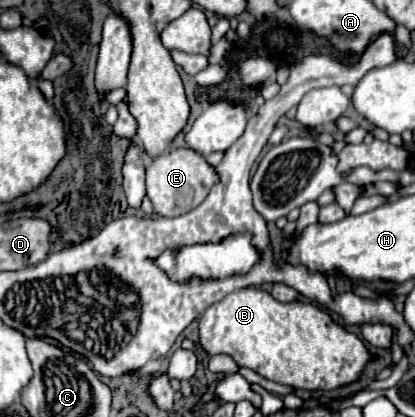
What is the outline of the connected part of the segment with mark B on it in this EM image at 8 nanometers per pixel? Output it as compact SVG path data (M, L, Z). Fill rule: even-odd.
M256 287L232 291L222 301L210 305L200 315L200 343L210 355L228 353L238 365L250 367L280 385L306 391L334 391L350 385L360 379L364 367L376 357L352 331L332 321L330 313L322 307L312 303L280 303L268 291Z

